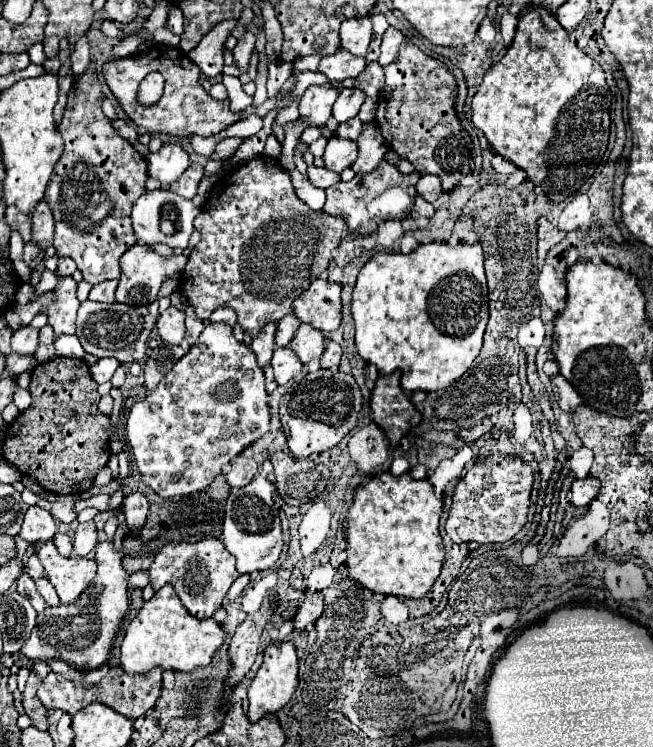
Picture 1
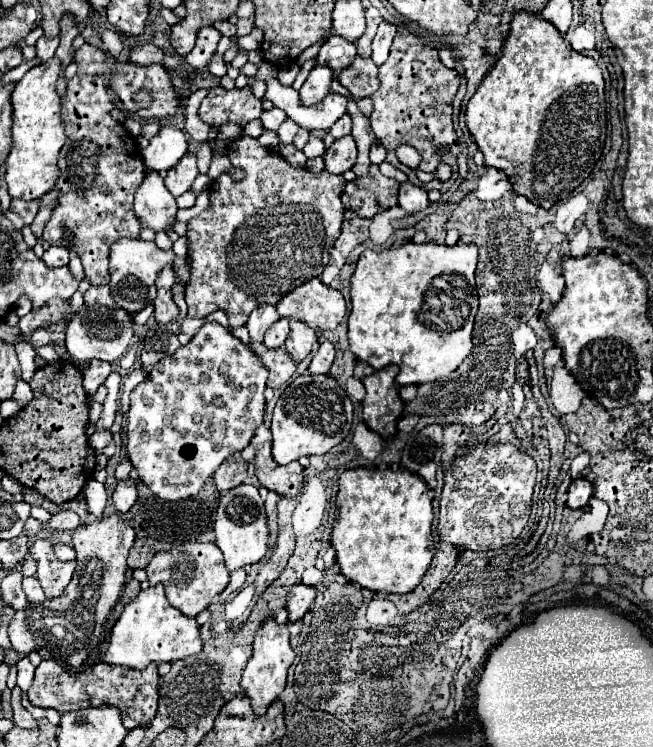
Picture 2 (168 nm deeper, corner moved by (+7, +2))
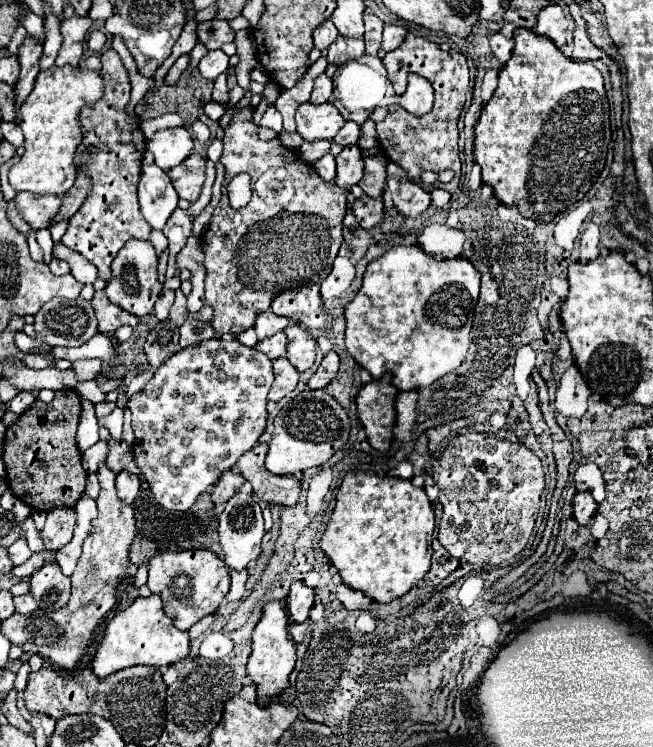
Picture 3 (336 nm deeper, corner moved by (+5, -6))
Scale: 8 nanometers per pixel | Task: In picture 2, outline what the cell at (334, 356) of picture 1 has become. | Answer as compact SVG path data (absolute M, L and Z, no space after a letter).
M324 340L322 344L320 344L320 348L318 348L318 352L314 354L314 358L312 358L312 362L310 362L310 374L326 374L328 370L330 370L330 366L332 366L332 360L334 360L334 344L332 342L328 342L328 340Z

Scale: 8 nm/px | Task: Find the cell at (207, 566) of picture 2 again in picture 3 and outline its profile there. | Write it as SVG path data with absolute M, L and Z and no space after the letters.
M208 550L164 552L154 556L148 564L148 588L152 594L160 594L164 612L174 620L180 630L188 630L200 618L214 614L230 588L230 572L224 560Z

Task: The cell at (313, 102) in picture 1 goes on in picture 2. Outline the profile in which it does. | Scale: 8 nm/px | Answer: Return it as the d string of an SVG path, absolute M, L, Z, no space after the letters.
M316 66L304 86L300 88L300 100L302 104L316 104L324 100L326 94L330 94L330 82L332 82L332 70L328 66Z

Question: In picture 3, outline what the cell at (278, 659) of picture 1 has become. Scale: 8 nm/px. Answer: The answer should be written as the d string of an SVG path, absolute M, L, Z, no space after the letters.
M270 602L262 608L262 620L252 632L252 654L248 658L248 676L258 688L258 704L268 706L272 698L280 696L288 688L288 676L296 664L294 640L288 634L288 616L284 602Z

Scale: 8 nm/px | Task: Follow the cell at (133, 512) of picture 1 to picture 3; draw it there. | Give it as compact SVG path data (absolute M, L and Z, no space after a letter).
M120 472L118 478L116 478L116 488L118 488L118 498L124 500L126 504L132 504L138 490L140 490L140 480L134 474Z

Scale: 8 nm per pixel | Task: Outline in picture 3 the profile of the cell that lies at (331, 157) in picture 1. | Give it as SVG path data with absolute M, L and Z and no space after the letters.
M344 146L344 150L336 156L336 184L340 188L350 188L360 182L364 174L364 160L358 146Z

